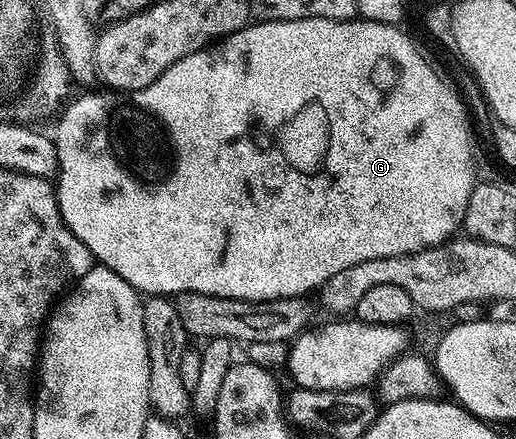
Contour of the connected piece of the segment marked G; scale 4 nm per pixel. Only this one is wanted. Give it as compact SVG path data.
M361 17L254 21L240 31L233 31L225 39L176 61L176 65L164 69L156 81L135 90L138 92L133 99L141 110L161 124L168 136L169 146L170 143L174 146L174 172L155 187L145 187L114 154L109 101L102 95L71 98L57 116L58 128L52 131L58 154L56 194L62 220L76 237L80 237L80 241L84 241L84 245L88 245L101 266L124 277L128 285L146 297L177 297L186 291L253 303L306 297L311 294L309 291L317 292L322 288L328 277L349 269L351 265L360 265L360 261L407 255L447 242L457 232L454 230L463 226L466 218L464 200L472 197L476 182L470 119L457 93L434 72L433 65L418 52L417 45L402 29L392 23L377 23Z

